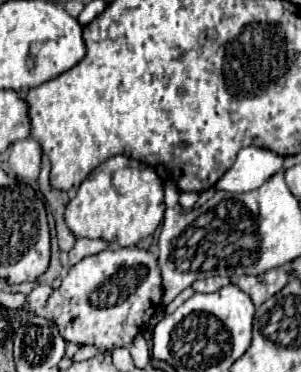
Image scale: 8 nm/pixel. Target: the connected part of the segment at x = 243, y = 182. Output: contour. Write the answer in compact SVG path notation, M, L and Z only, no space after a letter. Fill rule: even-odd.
M244 148L240 150L234 166L218 180L216 188L226 192L248 192L264 184L272 174L282 170L284 158L266 148Z

